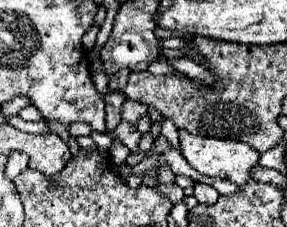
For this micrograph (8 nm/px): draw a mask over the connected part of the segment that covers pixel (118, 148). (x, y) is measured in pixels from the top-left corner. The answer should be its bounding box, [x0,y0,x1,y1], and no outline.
[108,138,130,162]

